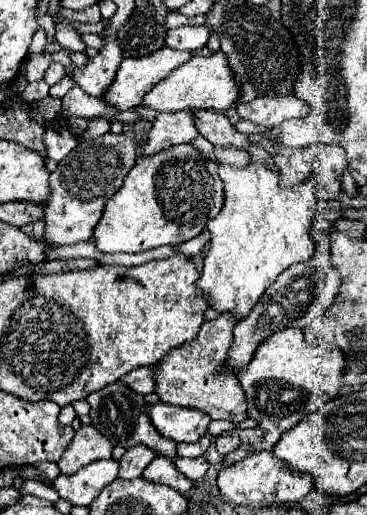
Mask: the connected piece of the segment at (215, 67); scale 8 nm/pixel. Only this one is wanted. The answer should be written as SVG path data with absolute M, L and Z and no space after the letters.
M218 53L210 55L194 55L192 61L180 65L168 79L160 81L152 91L144 97L144 105L154 107L156 111L182 111L190 107L202 107L202 109L212 109L212 111L226 111L236 99L240 97L240 83L232 75L232 67L228 63L228 57Z

